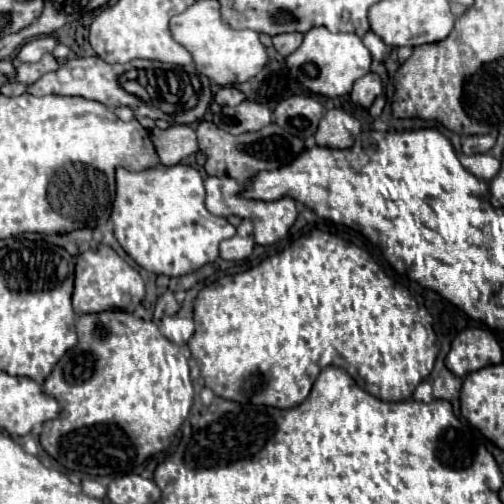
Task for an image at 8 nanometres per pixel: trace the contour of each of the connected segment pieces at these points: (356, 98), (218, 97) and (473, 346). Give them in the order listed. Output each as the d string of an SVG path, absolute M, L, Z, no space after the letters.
M369 72L367 76L359 78L353 84L353 92L351 92L351 100L363 108L369 108L373 104L373 100L381 94L383 86L381 86L381 78L375 72Z
M225 86L225 88L221 88L221 90L215 94L215 102L217 102L219 106L237 106L237 104L243 102L243 100L245 100L245 96L243 96L239 90L231 88L231 86Z
M467 328L451 342L451 350L447 354L447 368L463 378L483 366L493 366L503 362L503 350L497 344L495 336L483 328Z

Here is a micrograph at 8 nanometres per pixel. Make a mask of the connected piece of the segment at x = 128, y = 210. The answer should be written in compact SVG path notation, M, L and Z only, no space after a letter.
M157 166L145 172L117 168L117 194L113 202L113 232L121 248L147 272L185 276L215 262L219 242L231 238L235 228L205 208L205 188L199 170L191 166Z

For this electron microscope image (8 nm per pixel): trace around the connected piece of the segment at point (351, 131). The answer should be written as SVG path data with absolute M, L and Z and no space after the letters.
M333 108L319 122L315 140L327 148L351 148L355 138L361 134L361 124L351 114Z

